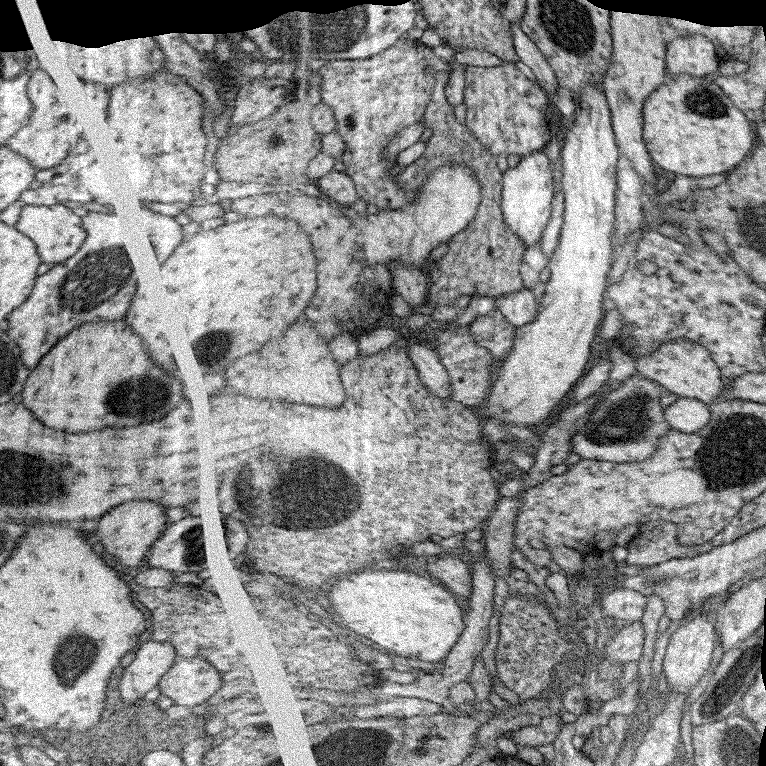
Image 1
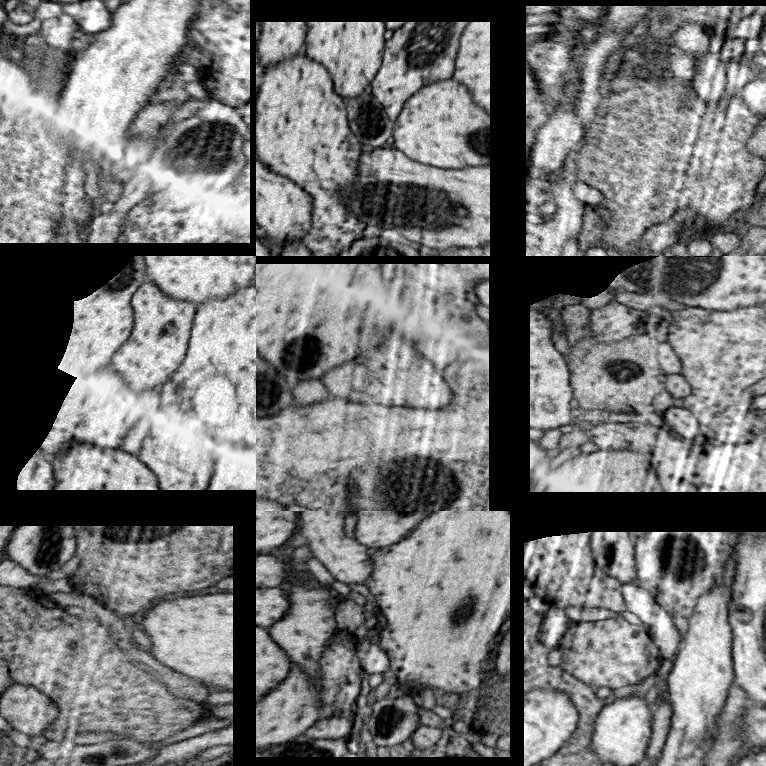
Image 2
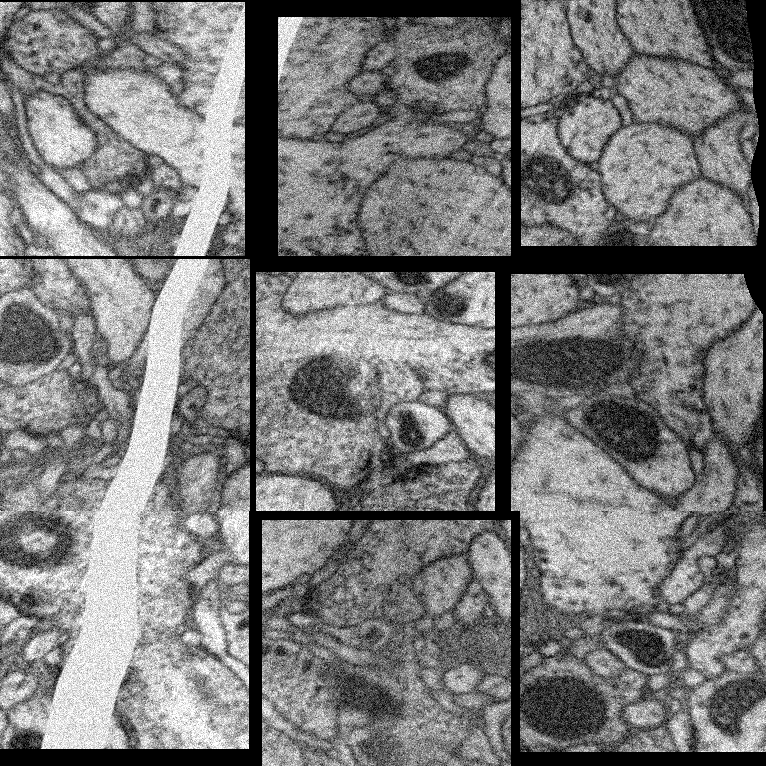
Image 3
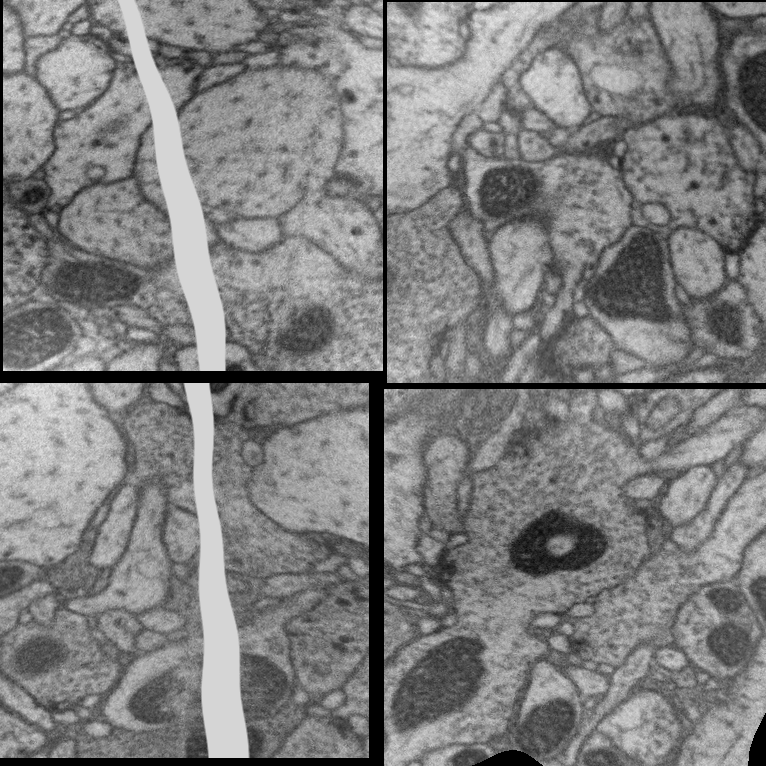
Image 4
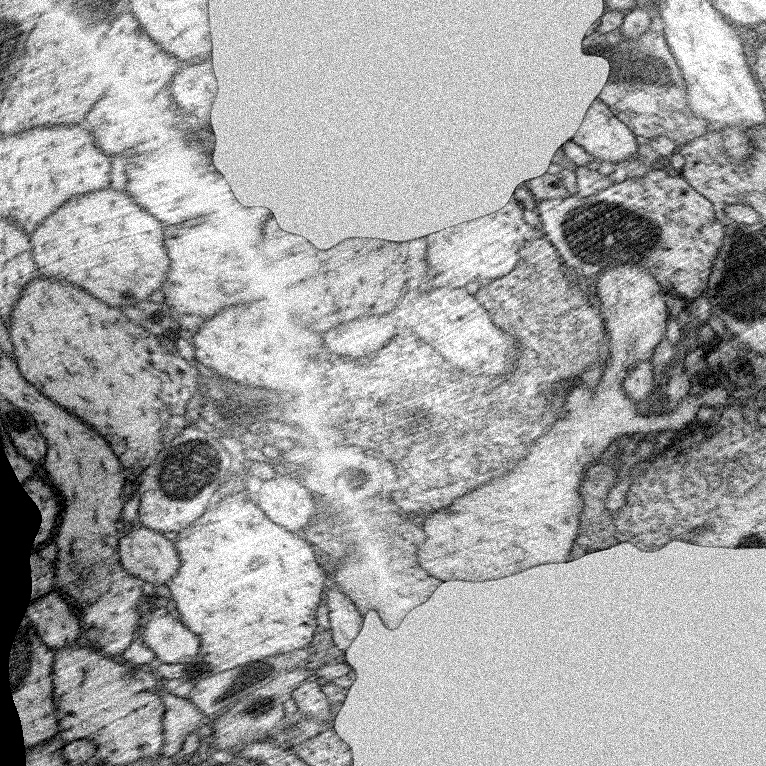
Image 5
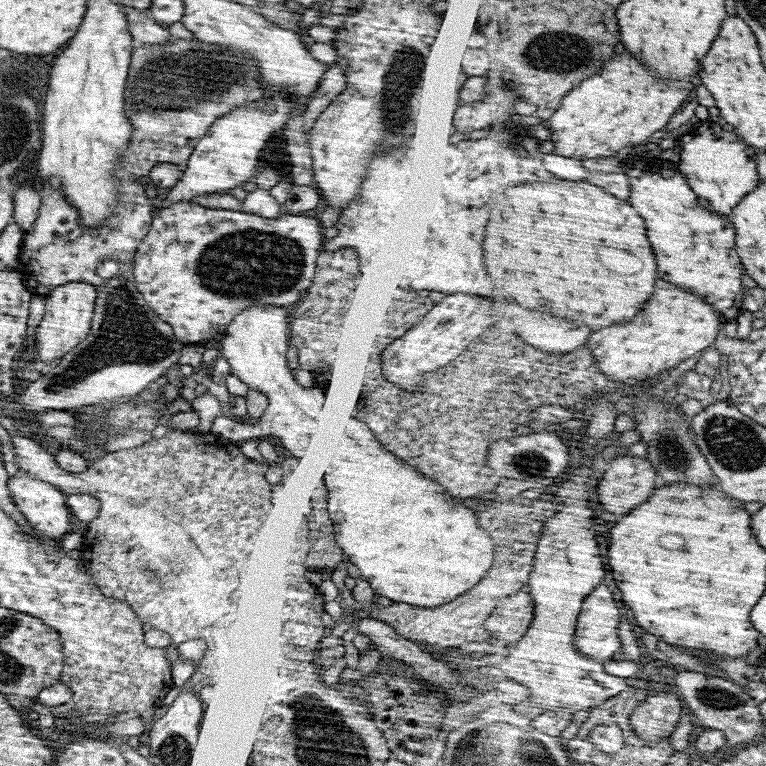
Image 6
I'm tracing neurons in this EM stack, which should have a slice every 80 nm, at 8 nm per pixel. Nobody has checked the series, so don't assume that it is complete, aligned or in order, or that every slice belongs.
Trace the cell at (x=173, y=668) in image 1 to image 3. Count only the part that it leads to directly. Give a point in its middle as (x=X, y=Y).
(x=442, y=586)

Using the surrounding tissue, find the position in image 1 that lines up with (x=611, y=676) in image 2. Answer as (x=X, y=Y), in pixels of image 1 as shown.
(x=508, y=133)

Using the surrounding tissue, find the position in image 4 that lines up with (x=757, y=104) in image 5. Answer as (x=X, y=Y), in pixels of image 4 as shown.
(x=717, y=98)

